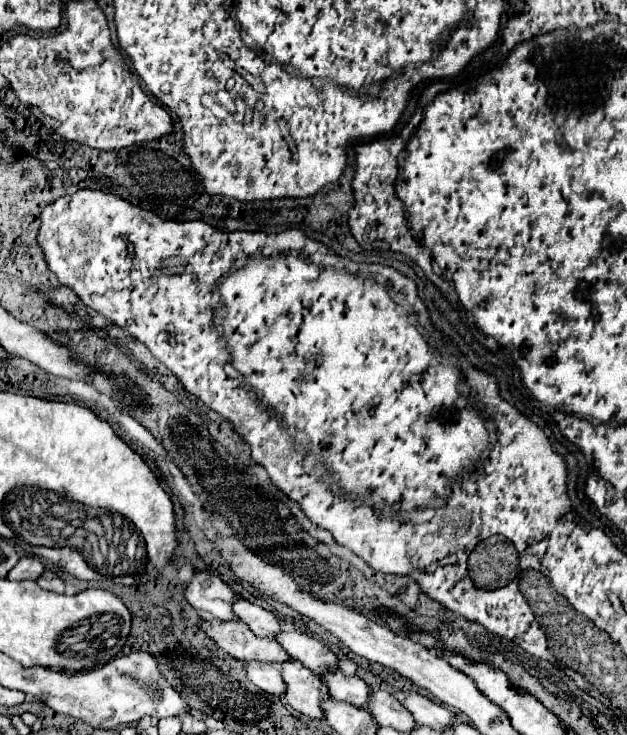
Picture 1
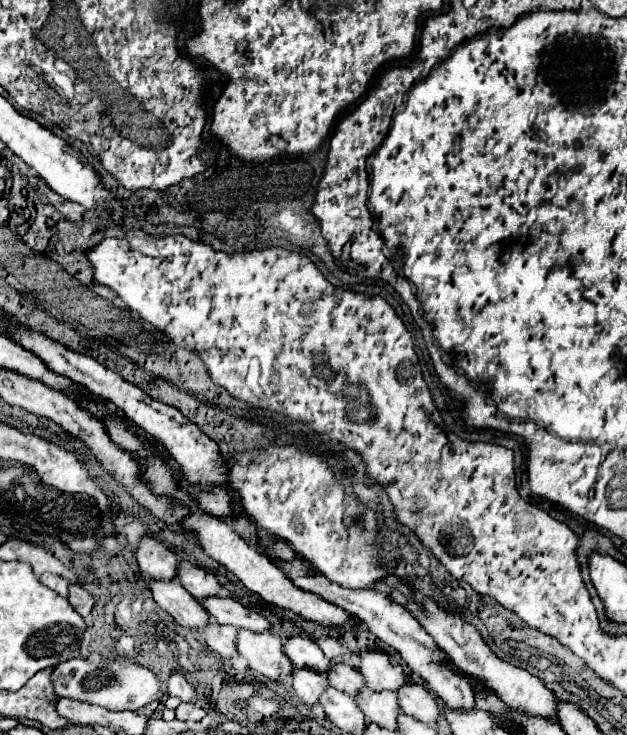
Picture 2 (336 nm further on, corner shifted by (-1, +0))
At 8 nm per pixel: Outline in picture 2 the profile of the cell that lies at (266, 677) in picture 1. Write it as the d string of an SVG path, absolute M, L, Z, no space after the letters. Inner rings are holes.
M212 622L202 632L206 638L206 644L214 652L218 652L222 658L230 660L238 654L236 652L236 628L234 626L222 626L218 622Z

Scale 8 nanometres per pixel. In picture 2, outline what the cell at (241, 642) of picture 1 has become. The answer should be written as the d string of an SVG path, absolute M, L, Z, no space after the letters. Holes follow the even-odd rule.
M150 582L148 588L152 590L156 604L166 610L180 626L200 630L210 622L210 616L204 612L204 608L200 608L198 600L194 600L180 582Z

